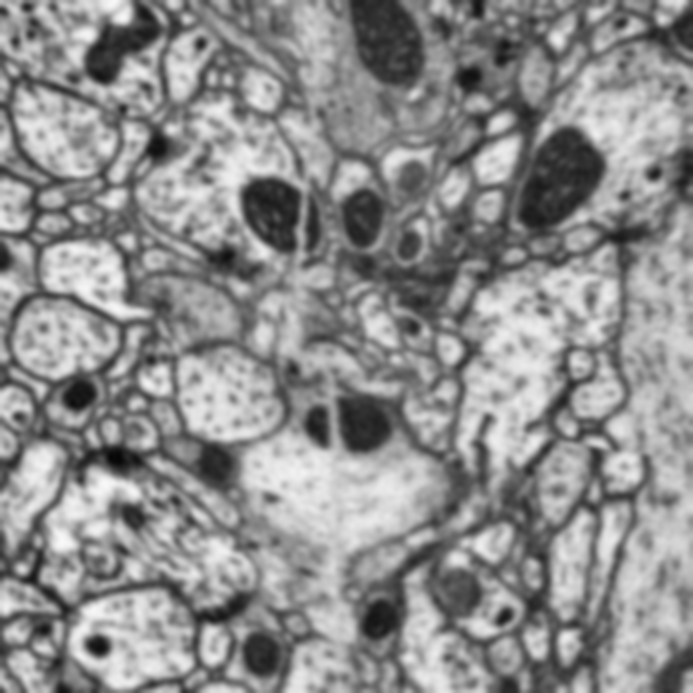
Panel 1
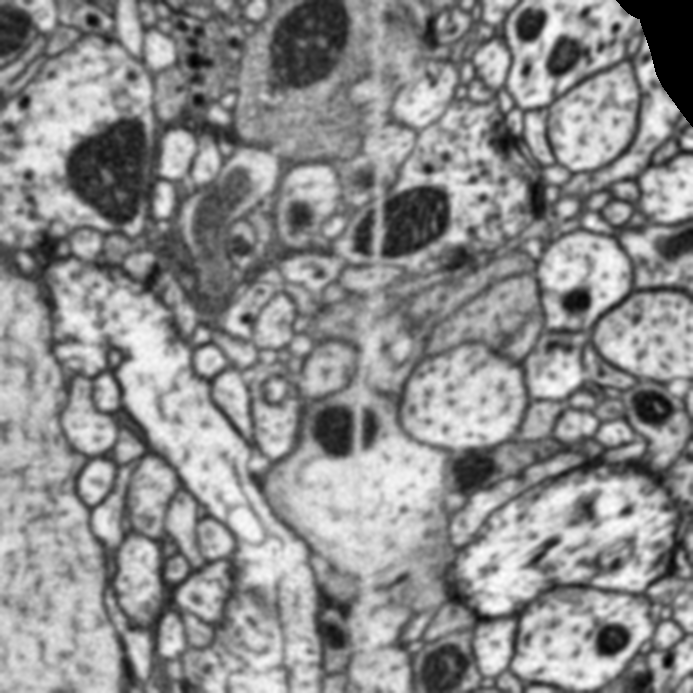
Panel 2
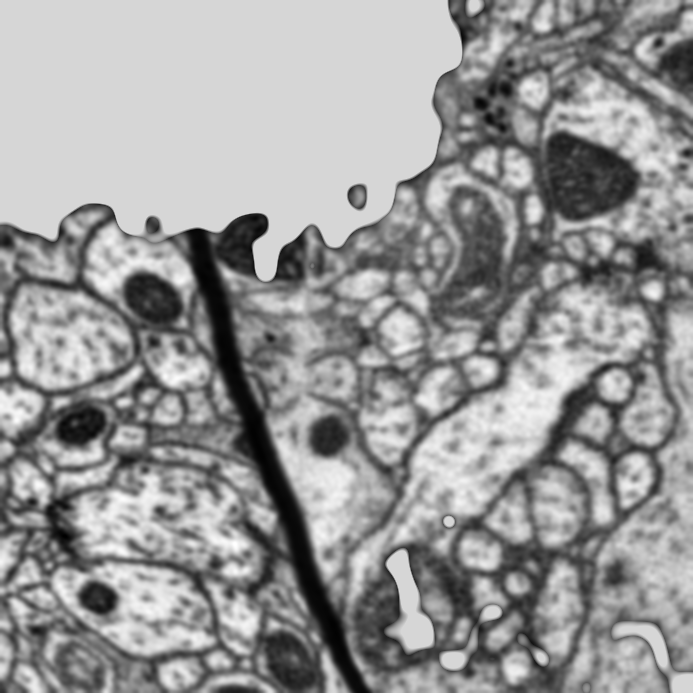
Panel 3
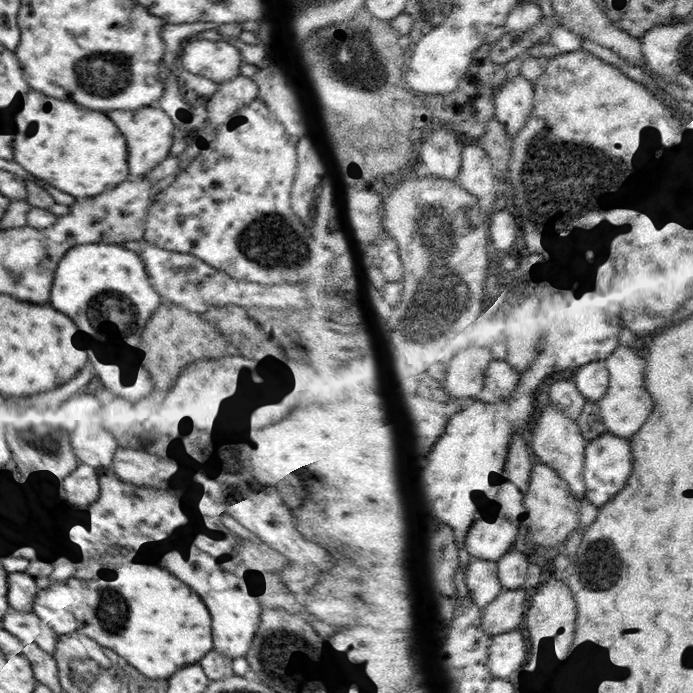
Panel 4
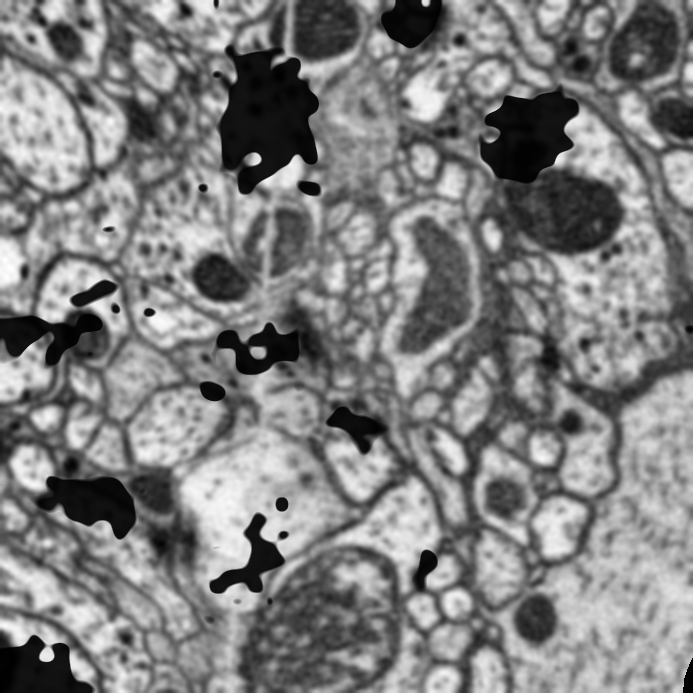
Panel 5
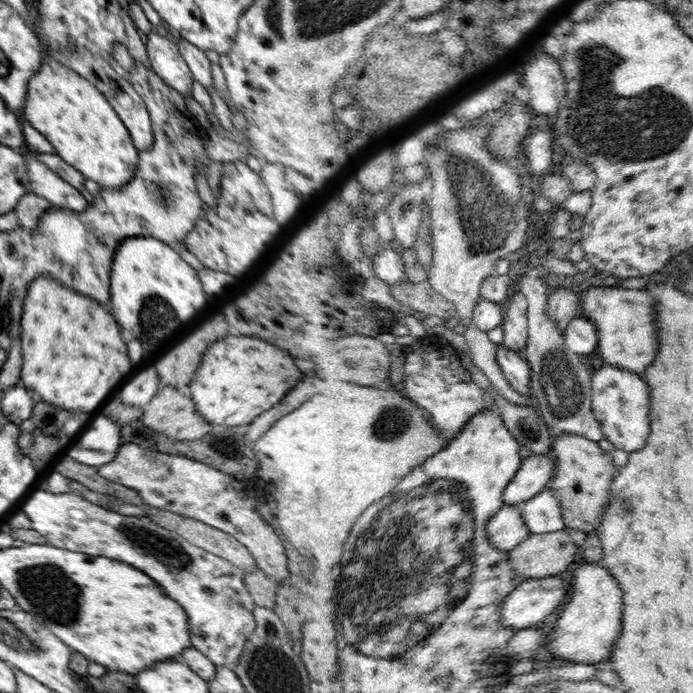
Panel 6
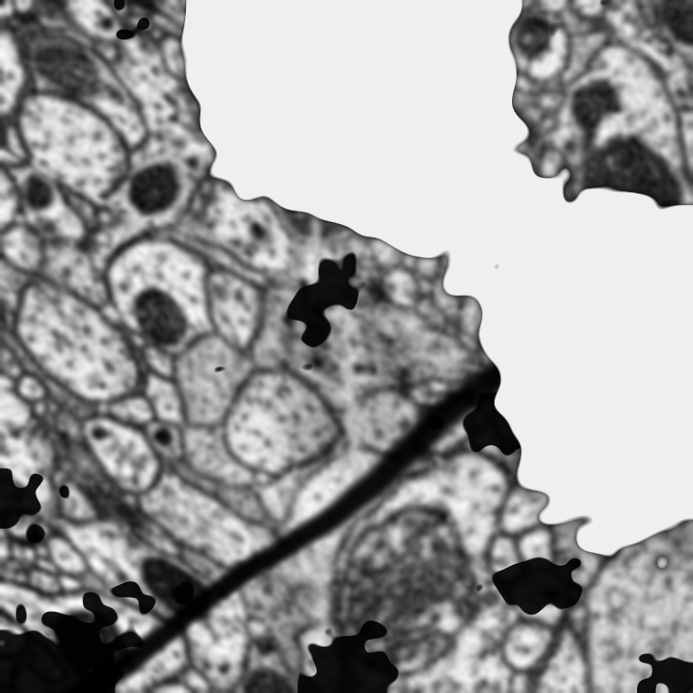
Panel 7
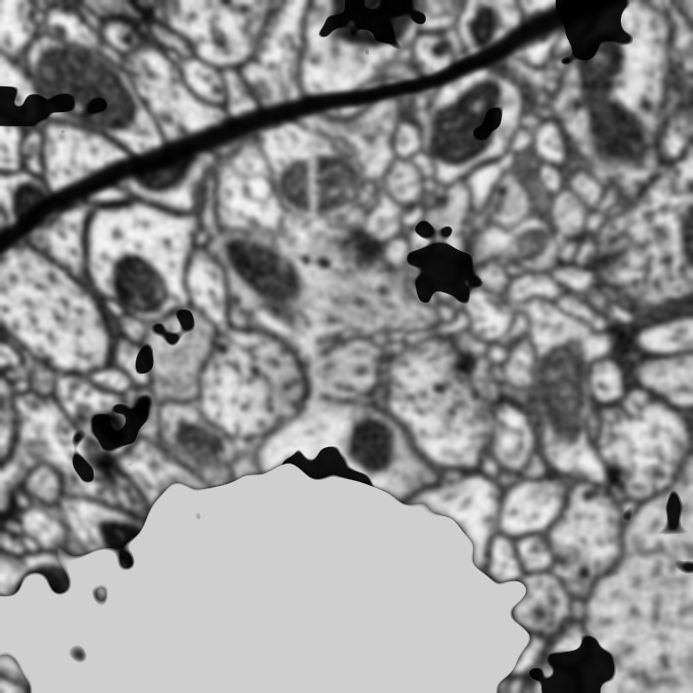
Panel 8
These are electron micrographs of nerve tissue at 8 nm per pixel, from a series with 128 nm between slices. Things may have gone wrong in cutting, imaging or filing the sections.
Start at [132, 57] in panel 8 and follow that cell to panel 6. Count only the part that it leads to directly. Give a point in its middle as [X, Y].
[77, 248]

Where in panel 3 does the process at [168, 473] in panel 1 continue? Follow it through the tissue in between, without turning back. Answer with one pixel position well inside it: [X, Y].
[263, 512]

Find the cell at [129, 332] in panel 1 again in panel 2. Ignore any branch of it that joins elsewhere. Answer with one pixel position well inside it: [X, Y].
[600, 373]

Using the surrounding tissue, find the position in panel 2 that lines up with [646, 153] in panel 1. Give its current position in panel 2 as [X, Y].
[45, 150]

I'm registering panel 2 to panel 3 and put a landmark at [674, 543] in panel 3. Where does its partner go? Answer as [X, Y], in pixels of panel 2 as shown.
[41, 538]

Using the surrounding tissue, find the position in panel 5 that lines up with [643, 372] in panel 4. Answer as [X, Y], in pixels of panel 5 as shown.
[598, 438]

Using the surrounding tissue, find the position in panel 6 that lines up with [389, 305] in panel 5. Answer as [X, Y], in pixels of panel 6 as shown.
[424, 250]

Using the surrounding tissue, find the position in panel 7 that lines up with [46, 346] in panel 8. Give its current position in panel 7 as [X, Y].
[72, 376]

